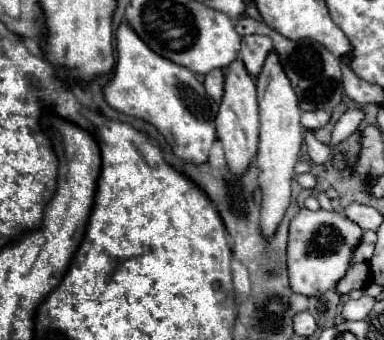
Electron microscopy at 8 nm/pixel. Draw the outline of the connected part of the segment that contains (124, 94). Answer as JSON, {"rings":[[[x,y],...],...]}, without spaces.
{"rings":[[[122,19],[116,29],[116,51],[118,59],[114,65],[114,75],[102,89],[106,103],[120,113],[152,123],[166,137],[176,157],[204,163],[212,141],[216,139],[214,117],[218,113],[218,103],[204,95],[202,83],[190,69],[184,69],[182,65],[154,53],[126,19]]]}

